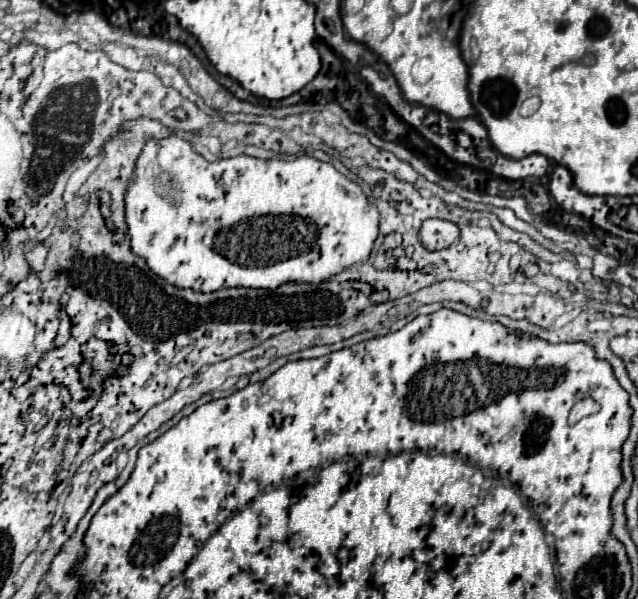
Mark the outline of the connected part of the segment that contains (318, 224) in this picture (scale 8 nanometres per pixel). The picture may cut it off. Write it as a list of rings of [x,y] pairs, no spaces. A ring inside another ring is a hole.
[[[169,136],[163,140],[151,138],[145,142],[145,146],[139,154],[133,174],[135,174],[135,178],[125,192],[125,222],[127,222],[127,232],[131,238],[131,252],[141,256],[157,276],[161,276],[163,280],[167,280],[169,284],[173,284],[177,288],[191,288],[195,292],[209,294],[209,292],[217,292],[217,290],[233,288],[233,286],[275,290],[277,286],[281,286],[285,282],[323,282],[357,262],[365,262],[373,250],[373,242],[375,242],[377,234],[379,234],[377,206],[367,200],[361,186],[351,182],[341,172],[337,172],[333,168],[333,164],[315,160],[305,154],[297,156],[293,160],[261,160],[261,158],[241,154],[235,158],[207,162],[199,152],[195,152],[191,142],[187,142],[183,138],[177,138],[177,136]]]

